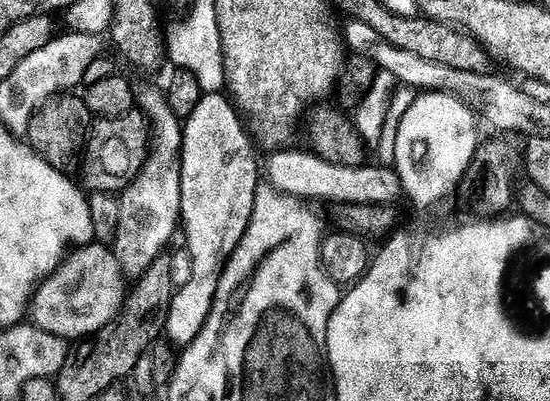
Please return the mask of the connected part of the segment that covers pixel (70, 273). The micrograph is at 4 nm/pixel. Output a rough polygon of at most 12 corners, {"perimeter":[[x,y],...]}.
{"perimeter":[[109,246],[71,249],[32,294],[33,325],[67,340],[124,301]]}

